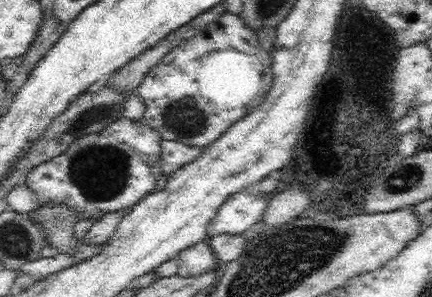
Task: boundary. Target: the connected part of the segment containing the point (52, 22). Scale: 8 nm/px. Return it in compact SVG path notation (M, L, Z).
M54 5L42 6L42 16L38 30L30 42L28 50L23 55L23 65L30 70L37 60L54 44L55 40L64 32L65 25L54 11Z

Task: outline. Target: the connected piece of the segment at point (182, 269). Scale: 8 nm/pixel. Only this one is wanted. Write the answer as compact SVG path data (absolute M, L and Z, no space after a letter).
M204 240L180 252L178 262L179 267L175 276L189 280L213 272L216 258L206 240Z

